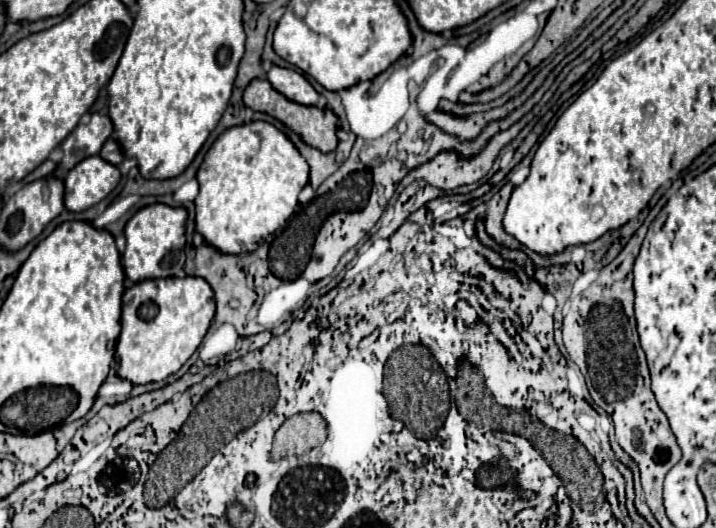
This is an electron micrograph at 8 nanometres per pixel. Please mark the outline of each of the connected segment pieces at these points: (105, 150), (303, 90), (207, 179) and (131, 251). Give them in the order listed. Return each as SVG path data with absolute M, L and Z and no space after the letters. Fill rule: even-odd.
M110 137L106 143L104 143L104 147L102 147L102 151L98 153L102 159L106 159L106 163L114 163L114 165L120 165L122 161L124 161L124 157L122 157L122 151L120 151L120 145Z
M272 67L266 75L266 79L272 83L272 87L282 93L286 99L300 103L300 105L316 105L320 95L316 93L316 89L308 83L308 79L294 71L294 69L284 69L284 67Z
M254 121L226 129L204 155L202 167L196 173L200 193L196 205L196 231L224 255L238 255L242 251L258 249L258 243L280 229L298 205L298 193L308 183L308 163L290 143L290 139L266 121Z
M148 205L140 209L124 227L126 251L122 255L122 267L126 279L138 283L158 277L184 277L184 223L186 209L168 205Z

